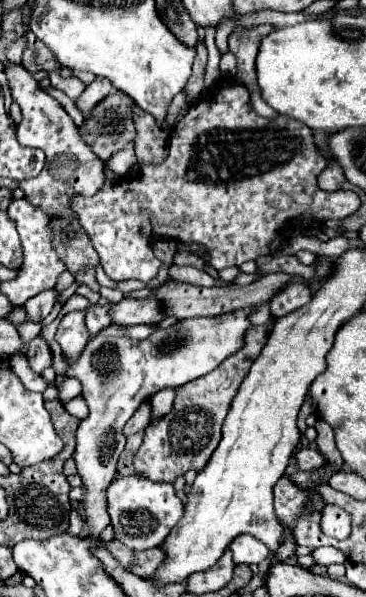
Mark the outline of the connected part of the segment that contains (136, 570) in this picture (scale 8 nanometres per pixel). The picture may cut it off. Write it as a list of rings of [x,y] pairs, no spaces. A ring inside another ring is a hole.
[[[157,547],[147,549],[147,551],[135,551],[135,563],[129,567],[129,571],[133,575],[137,575],[137,577],[143,577],[143,579],[151,577],[155,573],[155,569],[159,567],[161,557],[165,557],[165,555]]]

